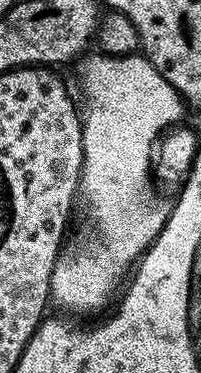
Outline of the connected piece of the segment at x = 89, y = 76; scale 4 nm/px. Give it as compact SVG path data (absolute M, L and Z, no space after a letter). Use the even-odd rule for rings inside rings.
M141 53L96 54L90 54L81 67L81 83L85 86L85 107L83 103L81 124L83 166L81 166L79 195L82 200L85 198L85 209L93 217L97 227L97 239L86 247L79 248L77 252L66 250L58 258L53 270L51 292L54 304L58 303L63 310L74 311L77 315L89 315L92 311L104 312L106 310L104 307L109 302L109 306L114 302L119 288L130 274L131 265L136 264L137 260L144 255L145 250L157 240L157 234L169 220L167 207L157 200L157 195L153 192L155 179L151 174L151 160L154 158L155 148L162 136L174 125L182 122L183 97L166 81L160 66L152 58L144 59Z

